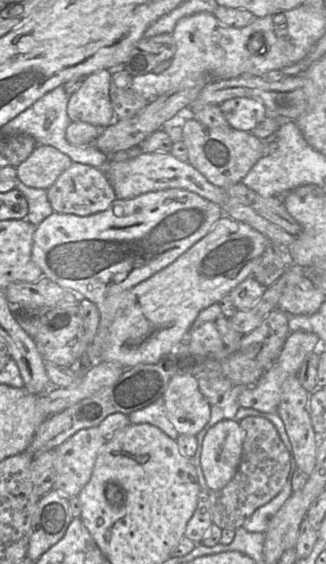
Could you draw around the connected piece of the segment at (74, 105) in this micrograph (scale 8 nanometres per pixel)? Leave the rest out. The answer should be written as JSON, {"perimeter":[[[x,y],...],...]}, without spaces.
{"perimeter":[[[113,70],[86,76],[80,88],[69,96],[67,115],[71,122],[85,122],[103,129],[116,119],[109,89]]]}

